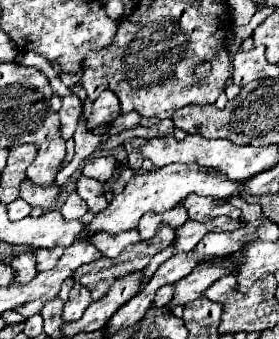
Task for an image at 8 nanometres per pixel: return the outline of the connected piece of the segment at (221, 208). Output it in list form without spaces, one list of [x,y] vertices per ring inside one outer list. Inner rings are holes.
[[[189,195],[183,201],[189,219],[205,223],[213,217],[219,215],[227,215],[231,219],[241,219],[241,211],[237,207],[233,207],[229,201],[219,201],[215,197],[199,197],[199,195]]]

